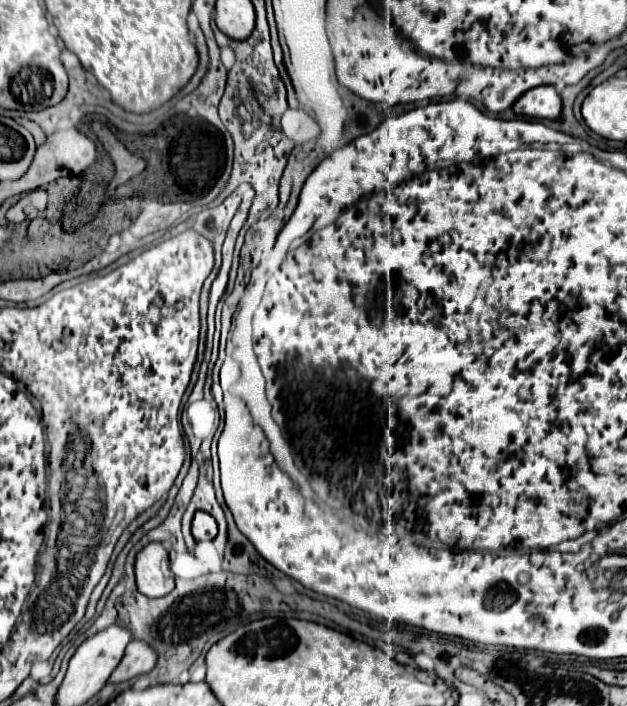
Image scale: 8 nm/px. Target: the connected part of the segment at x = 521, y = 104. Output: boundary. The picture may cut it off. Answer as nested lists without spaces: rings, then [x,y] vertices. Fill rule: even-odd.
[[[541,85],[525,91],[513,103],[515,115],[535,117],[535,119],[557,119],[561,115],[561,97],[553,85]]]

